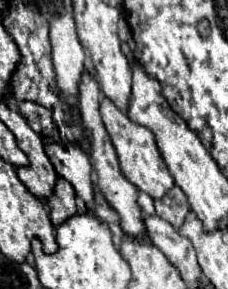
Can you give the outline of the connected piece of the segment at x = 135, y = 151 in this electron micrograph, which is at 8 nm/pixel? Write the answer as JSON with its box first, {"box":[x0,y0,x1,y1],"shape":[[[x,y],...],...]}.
{"box":[100,95,174,199],"shape":[[[102,95],[102,101],[100,101],[100,115],[102,115],[104,127],[106,127],[106,131],[108,131],[110,139],[112,139],[112,145],[116,149],[122,175],[132,185],[136,185],[140,191],[148,193],[154,199],[160,199],[168,189],[172,189],[174,179],[168,173],[168,167],[164,165],[164,161],[160,157],[160,151],[156,147],[152,131],[142,127],[142,125],[138,125],[138,123],[134,123],[134,121],[130,121],[126,117],[126,113],[122,113],[106,95]]]}

